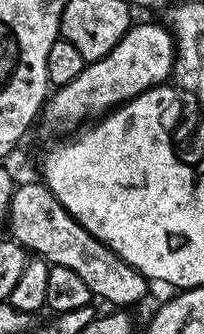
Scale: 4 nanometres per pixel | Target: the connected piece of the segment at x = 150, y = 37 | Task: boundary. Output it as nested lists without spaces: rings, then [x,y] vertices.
[[[151,21],[144,25],[132,24],[121,43],[117,43],[117,47],[113,47],[113,51],[109,51],[105,59],[84,64],[81,75],[77,75],[73,83],[58,86],[48,96],[41,110],[42,116],[55,117],[59,125],[82,126],[119,108],[146,89],[164,84],[172,76],[174,68],[175,39],[170,28],[163,23],[154,25]]]

